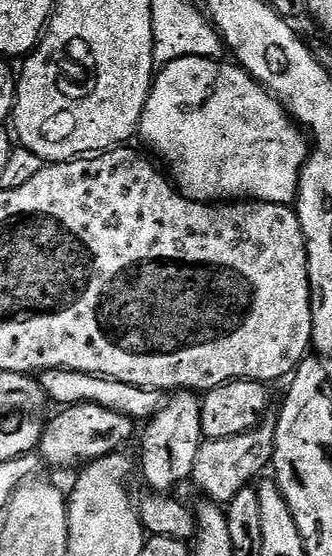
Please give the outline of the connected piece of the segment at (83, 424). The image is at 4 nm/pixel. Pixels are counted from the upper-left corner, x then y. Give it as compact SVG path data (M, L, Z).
M95 403L82 405L66 405L54 421L45 421L41 430L39 454L46 466L54 465L57 469L65 469L68 465L84 466L100 457L107 457L118 452L129 441L135 429L135 422L119 411L109 411Z

